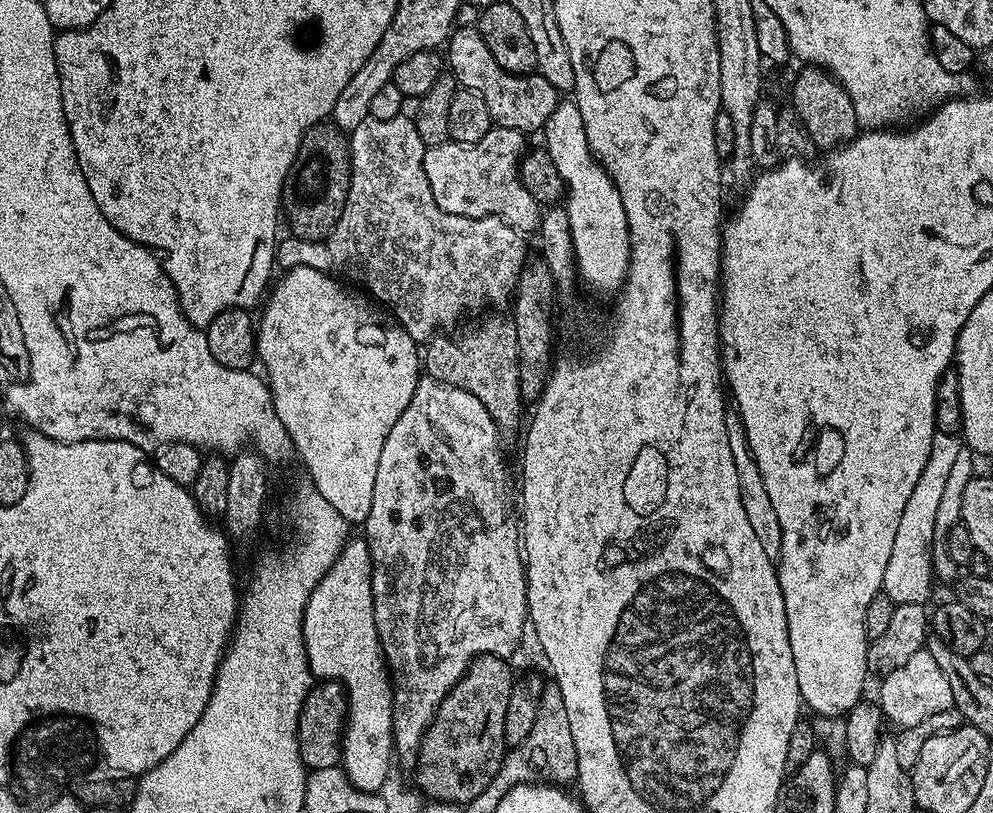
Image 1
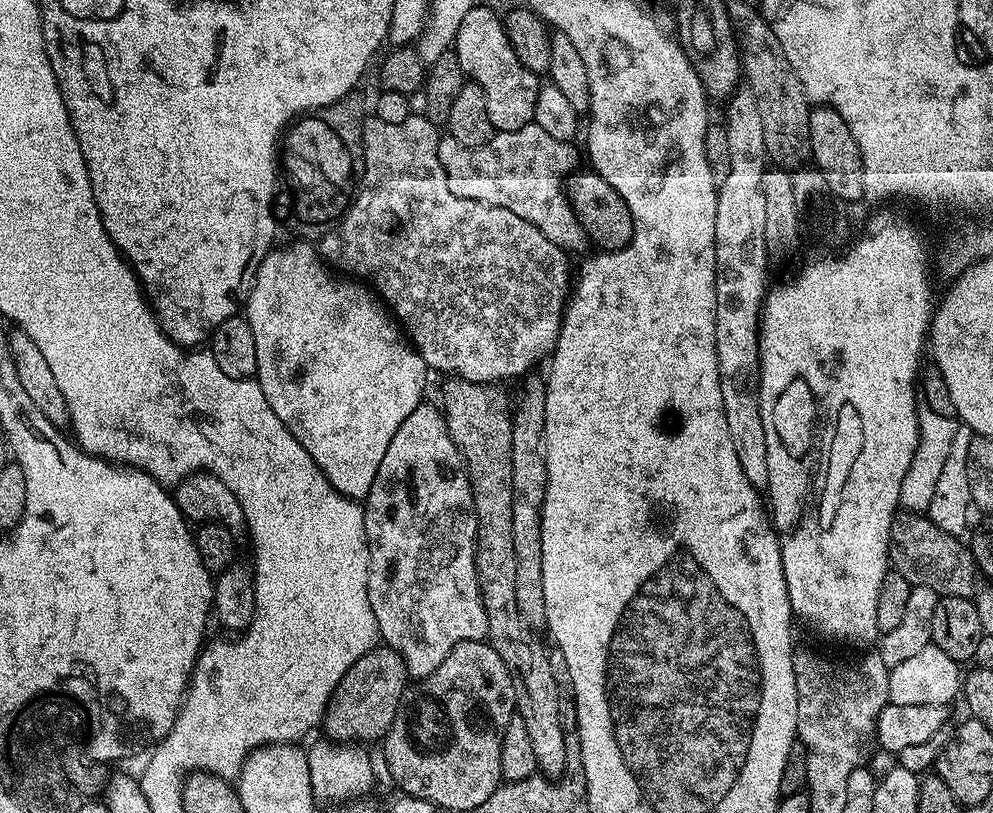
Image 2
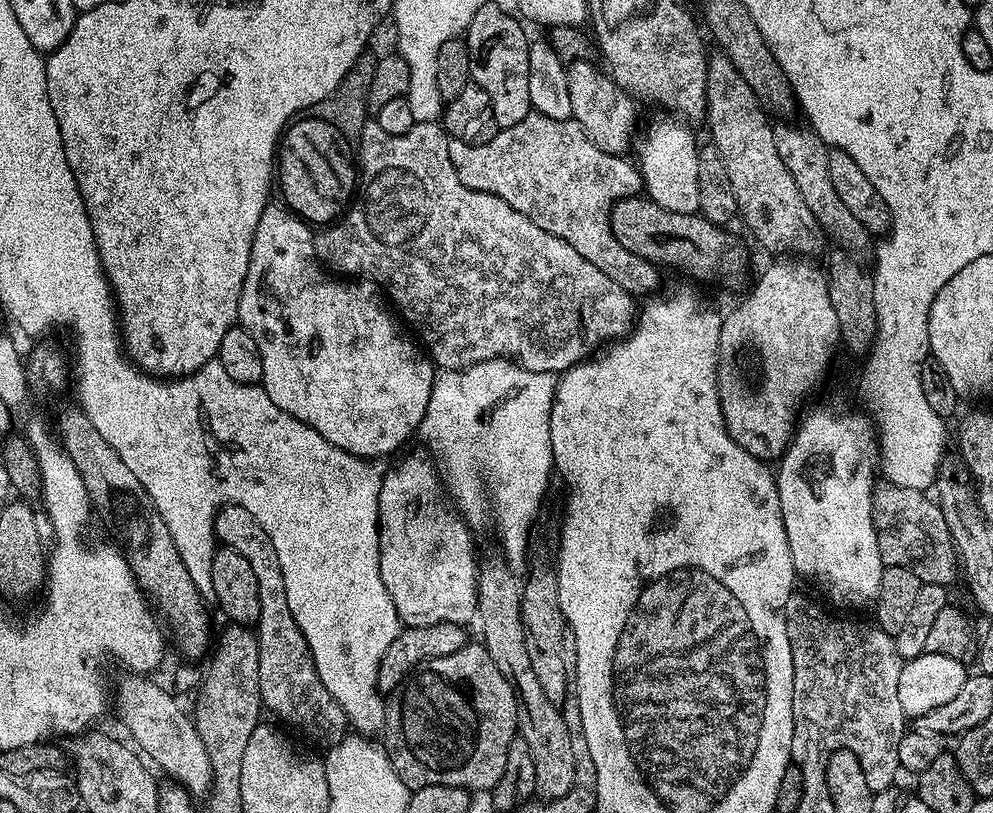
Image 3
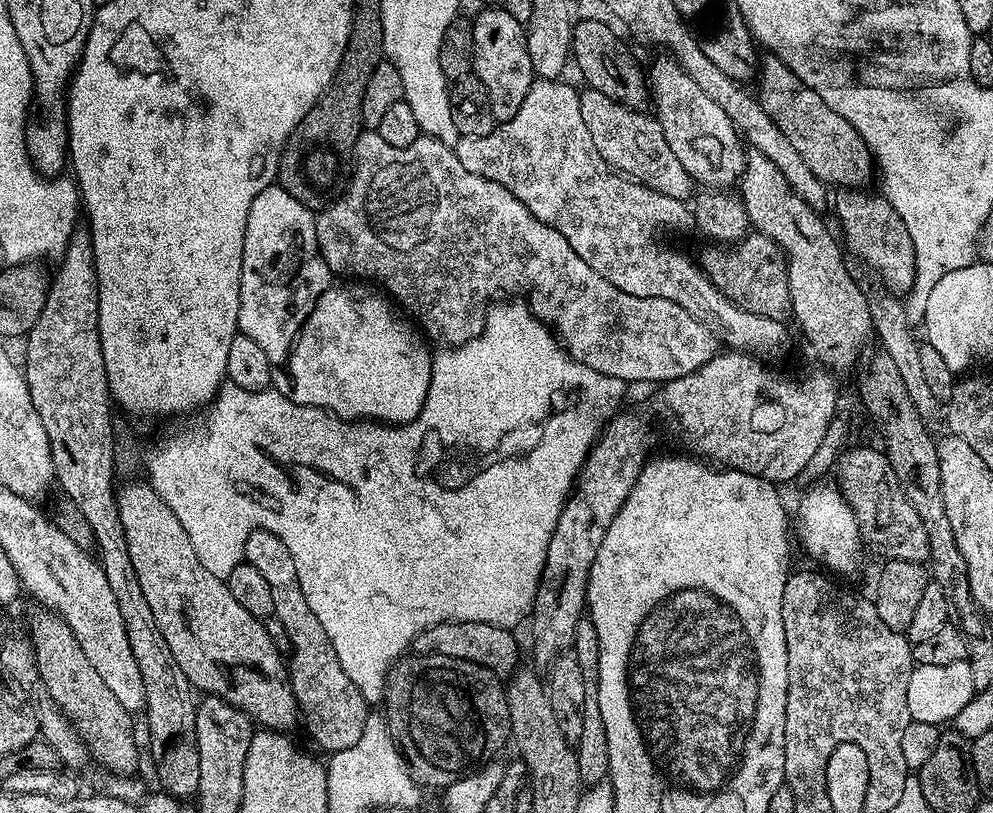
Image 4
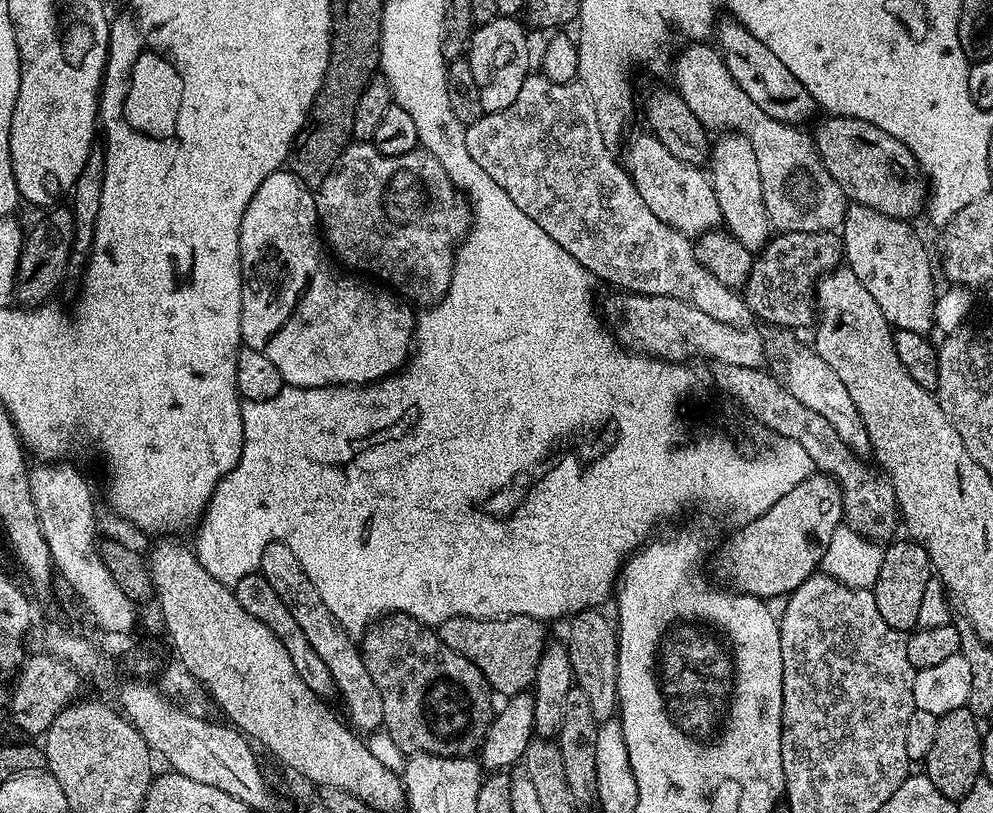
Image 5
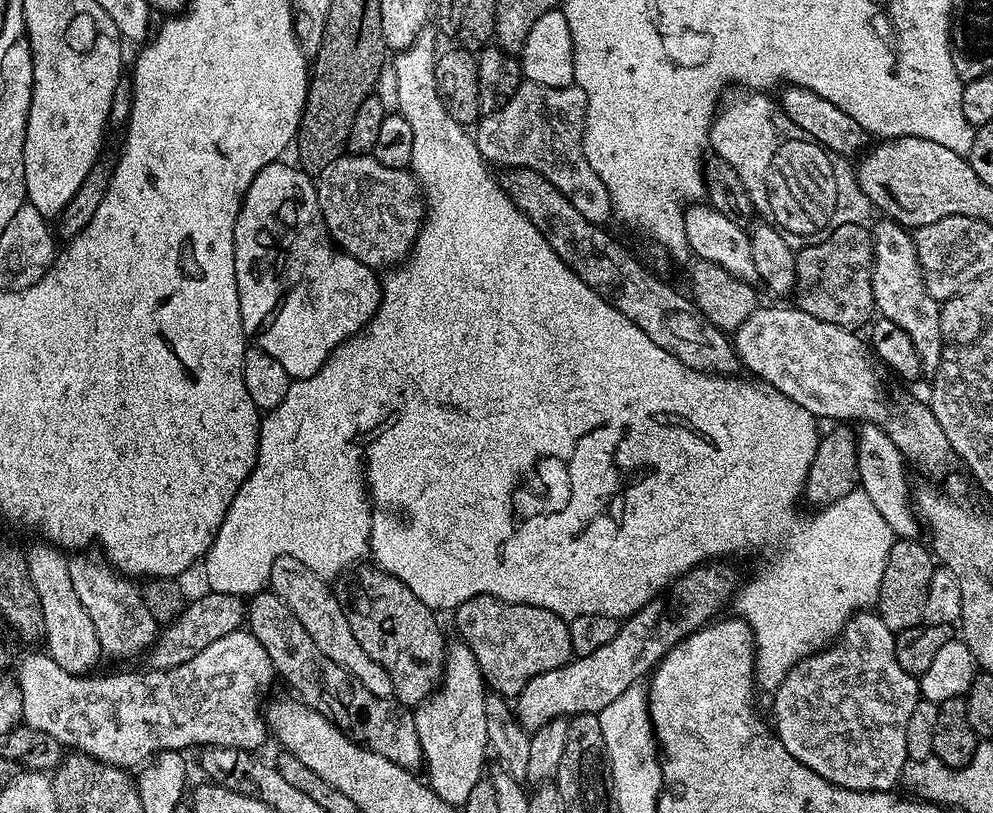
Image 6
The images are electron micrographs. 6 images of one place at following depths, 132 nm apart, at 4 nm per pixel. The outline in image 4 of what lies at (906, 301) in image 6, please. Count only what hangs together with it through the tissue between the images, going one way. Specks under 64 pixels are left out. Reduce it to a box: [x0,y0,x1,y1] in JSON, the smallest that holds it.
[835,188,914,294]

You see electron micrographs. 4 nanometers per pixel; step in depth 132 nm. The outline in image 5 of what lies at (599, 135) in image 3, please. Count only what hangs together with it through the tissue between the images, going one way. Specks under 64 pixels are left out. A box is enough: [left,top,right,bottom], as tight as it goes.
[622,134,721,238]

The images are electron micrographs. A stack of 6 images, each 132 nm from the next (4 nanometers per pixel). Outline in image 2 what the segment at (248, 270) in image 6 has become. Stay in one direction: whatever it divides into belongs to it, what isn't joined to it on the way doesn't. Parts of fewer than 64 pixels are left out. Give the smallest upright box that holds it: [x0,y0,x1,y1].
[246,244,430,502]

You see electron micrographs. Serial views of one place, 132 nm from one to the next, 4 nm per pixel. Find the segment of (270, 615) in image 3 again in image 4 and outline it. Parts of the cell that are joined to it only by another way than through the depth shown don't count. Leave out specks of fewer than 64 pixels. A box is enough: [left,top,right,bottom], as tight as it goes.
[244,528,370,754]

